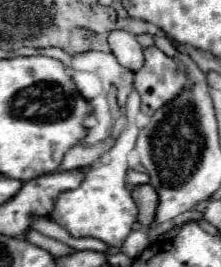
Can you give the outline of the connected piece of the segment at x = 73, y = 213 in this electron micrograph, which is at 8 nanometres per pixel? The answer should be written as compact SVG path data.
M131 121L117 139L115 147L109 151L107 163L97 163L89 167L83 173L83 181L77 189L59 193L49 219L59 223L63 229L67 229L71 237L92 237L101 239L107 245L115 245L115 247L123 245L133 223L137 221L137 205L131 197L131 191L125 187L125 173L129 169L127 153L135 147L137 133L139 127Z

